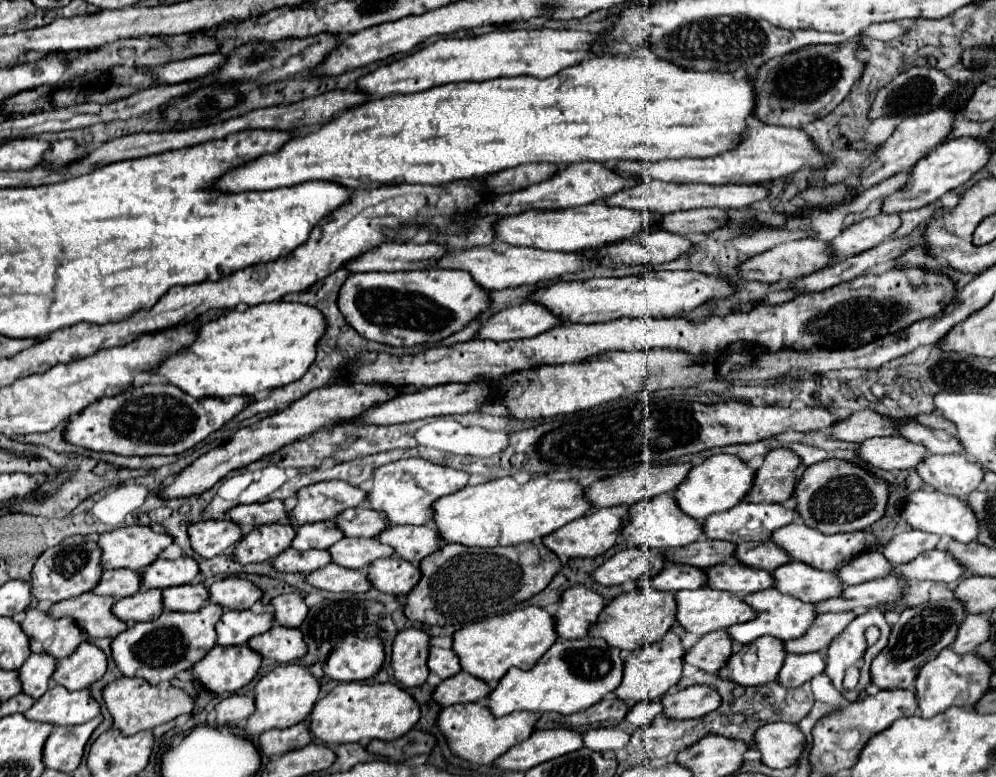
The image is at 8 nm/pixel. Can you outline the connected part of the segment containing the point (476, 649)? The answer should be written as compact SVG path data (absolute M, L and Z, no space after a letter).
M525 606L467 624L457 630L453 638L453 650L461 660L461 668L487 684L497 684L513 666L519 666L521 670L533 668L533 664L537 664L537 660L555 644L557 632L553 630L553 616L545 608Z

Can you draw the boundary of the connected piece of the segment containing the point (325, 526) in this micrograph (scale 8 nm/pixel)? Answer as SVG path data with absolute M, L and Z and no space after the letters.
M333 520L313 522L313 524L297 526L297 536L291 546L297 550L331 548L341 538L343 538L343 532L341 528L337 528L337 524L333 524Z

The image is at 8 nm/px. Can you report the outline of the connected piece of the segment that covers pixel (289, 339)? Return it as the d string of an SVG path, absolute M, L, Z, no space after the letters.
M267 302L245 312L225 312L201 324L197 340L181 356L169 356L153 376L163 376L193 398L247 396L279 388L307 372L315 360L315 346L325 334L325 326L325 318L317 308L295 302Z

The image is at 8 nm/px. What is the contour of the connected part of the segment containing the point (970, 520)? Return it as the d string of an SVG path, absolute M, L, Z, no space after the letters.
M933 488L913 492L909 496L909 500L905 502L901 516L913 528L919 528L919 530L925 530L925 532L933 532L933 534L939 534L939 536L945 534L945 536L951 536L957 542L963 542L963 544L977 540L979 520L975 516L975 512L967 506L967 502L959 500L959 498L953 498L953 496L945 496L945 494L941 494L941 492L933 490Z

